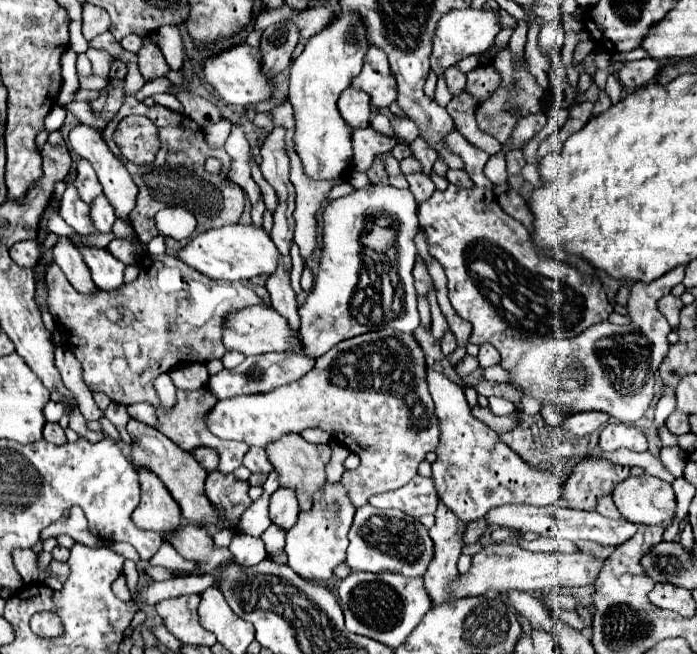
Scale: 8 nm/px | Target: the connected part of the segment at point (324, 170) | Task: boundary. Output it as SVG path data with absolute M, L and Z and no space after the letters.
M335 11L335 21L321 29L315 37L309 37L303 53L291 63L289 101L297 117L295 151L299 153L305 173L311 179L335 179L353 161L351 127L337 111L337 99L345 91L353 77L363 69L363 57L369 49L367 33L359 13Z

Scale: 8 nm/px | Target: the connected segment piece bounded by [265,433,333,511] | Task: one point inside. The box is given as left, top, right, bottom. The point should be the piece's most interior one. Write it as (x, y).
(301, 465)

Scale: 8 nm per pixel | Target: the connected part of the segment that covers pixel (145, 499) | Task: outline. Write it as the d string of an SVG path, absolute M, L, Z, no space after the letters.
M139 471L141 503L133 511L133 521L141 529L167 535L181 525L181 509L169 495L167 487L149 471Z

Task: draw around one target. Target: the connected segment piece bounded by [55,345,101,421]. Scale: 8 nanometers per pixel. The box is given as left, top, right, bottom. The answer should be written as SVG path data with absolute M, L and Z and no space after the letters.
M63 345L57 347L55 351L55 367L59 369L61 373L61 381L63 385L73 393L73 397L77 399L79 403L79 409L83 413L83 417L87 421L95 421L101 417L97 405L93 403L93 397L91 397L91 391L89 387L85 385L85 381L81 379L81 363L73 357L73 353L69 349L65 349Z

